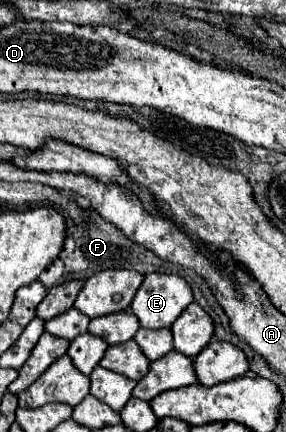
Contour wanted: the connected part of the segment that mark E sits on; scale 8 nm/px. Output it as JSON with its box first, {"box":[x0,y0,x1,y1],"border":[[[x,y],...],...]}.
{"box":[130,274,192,328],"border":[[[148,274],[138,288],[130,308],[144,328],[170,328],[192,302],[192,290],[180,276]]]}

